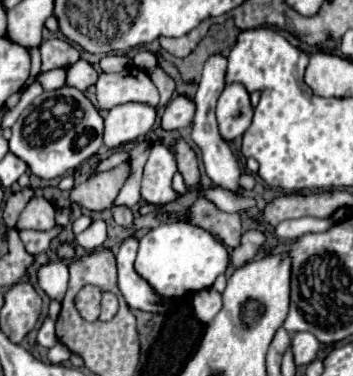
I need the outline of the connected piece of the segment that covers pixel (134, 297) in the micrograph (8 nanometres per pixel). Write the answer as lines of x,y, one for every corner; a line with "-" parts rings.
128,237
122,241
118,253
116,253
116,265
118,265
118,287
132,309
142,309
150,313
164,313
170,303
164,299
158,299
154,291
150,291
150,285
134,271
134,261
137,255
139,240
136,237

